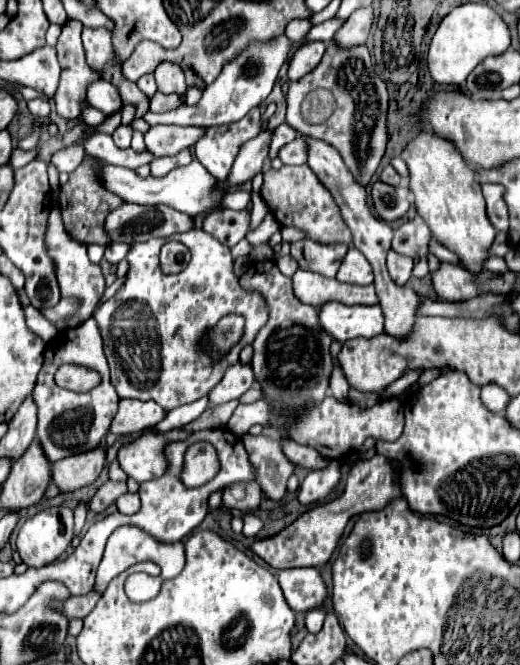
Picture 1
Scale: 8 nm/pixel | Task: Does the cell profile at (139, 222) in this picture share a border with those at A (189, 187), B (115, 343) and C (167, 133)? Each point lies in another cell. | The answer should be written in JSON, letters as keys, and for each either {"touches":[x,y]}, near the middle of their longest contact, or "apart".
{"A":{"touches":[161,204]},"B":{"touches":[149,239]},"C":"apart"}

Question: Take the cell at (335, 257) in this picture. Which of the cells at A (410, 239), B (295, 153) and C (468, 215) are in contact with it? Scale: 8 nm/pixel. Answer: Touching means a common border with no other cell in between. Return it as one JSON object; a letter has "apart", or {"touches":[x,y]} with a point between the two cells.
{"A":"apart","B":"apart","C":"apart"}

